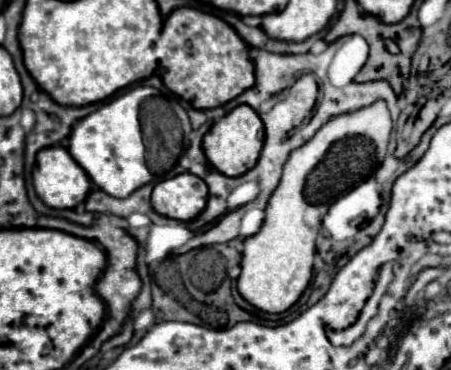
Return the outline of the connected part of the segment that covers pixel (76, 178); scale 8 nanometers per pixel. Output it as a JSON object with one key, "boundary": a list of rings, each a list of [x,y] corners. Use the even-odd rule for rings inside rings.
{"boundary":[[[60,145],[38,151],[32,177],[34,177],[34,189],[38,197],[48,207],[54,207],[54,209],[72,209],[78,203],[82,203],[90,191],[90,177],[86,175],[86,171],[82,171],[82,167],[78,167],[78,163],[70,157],[70,153]]]}

